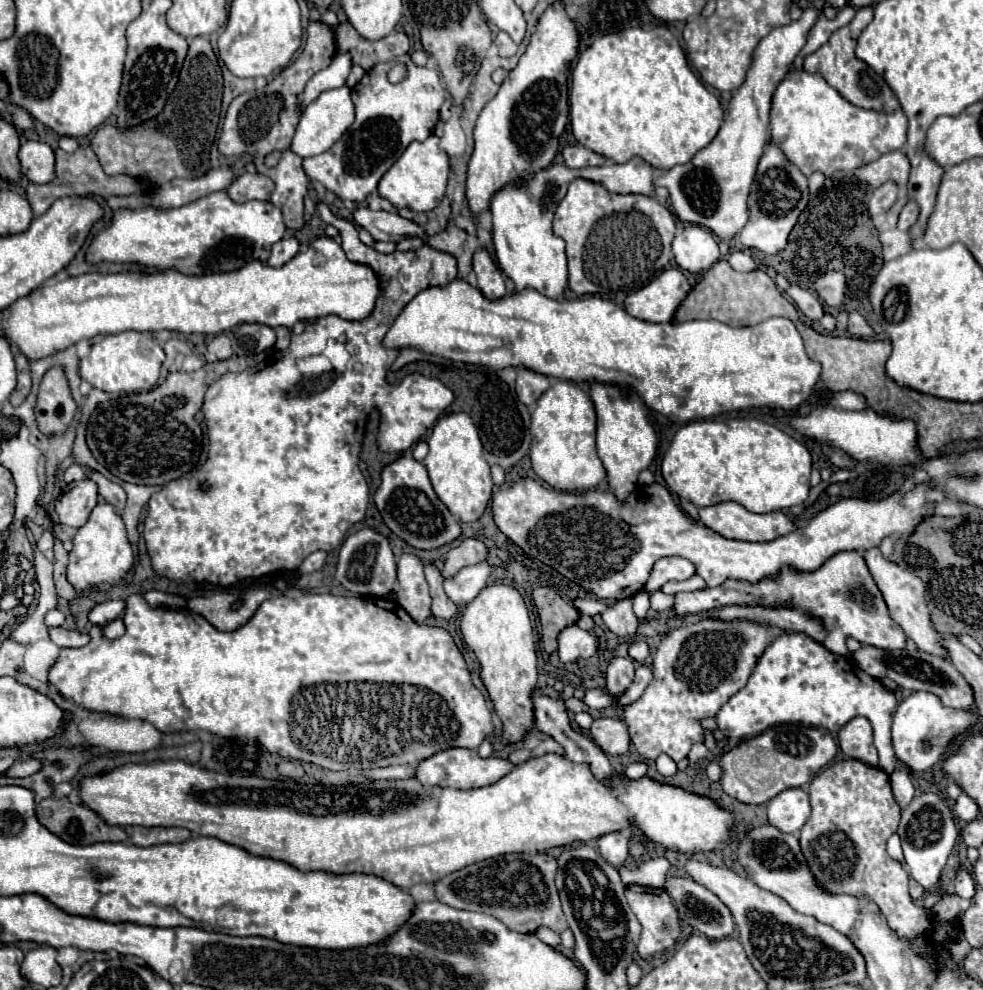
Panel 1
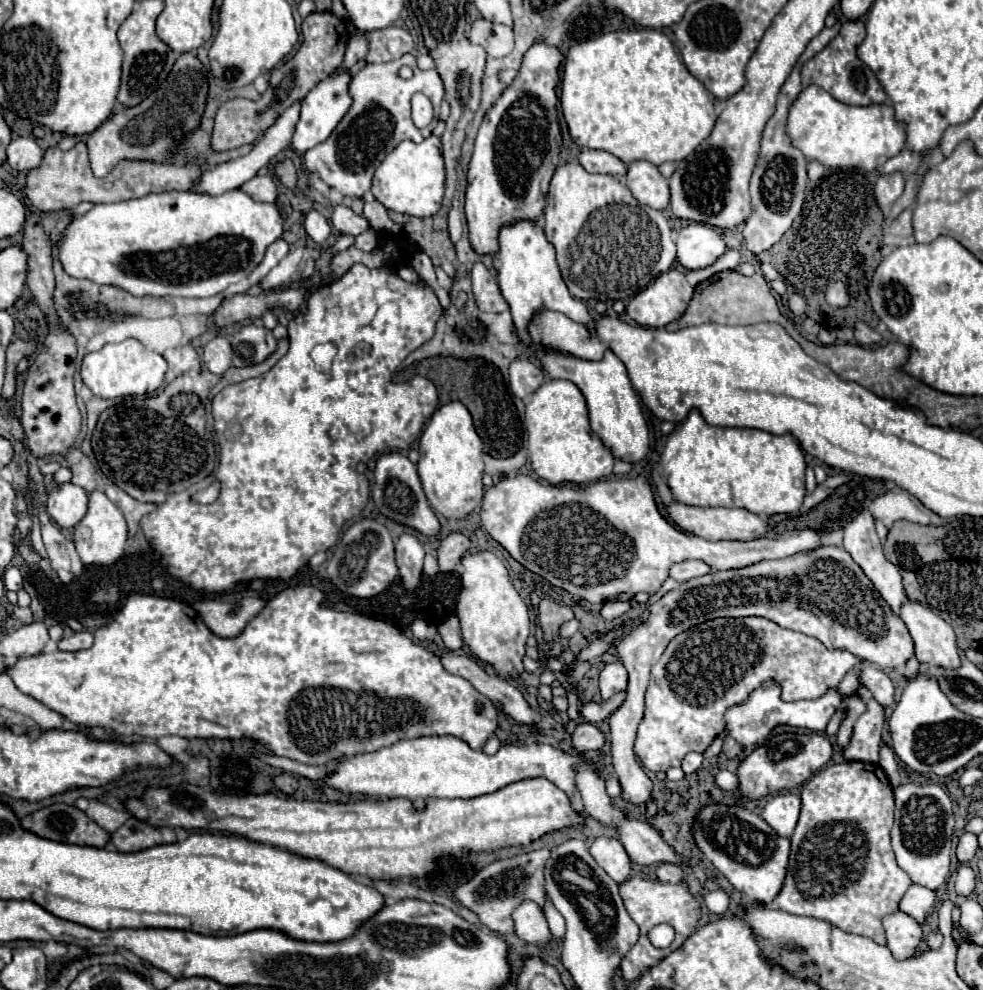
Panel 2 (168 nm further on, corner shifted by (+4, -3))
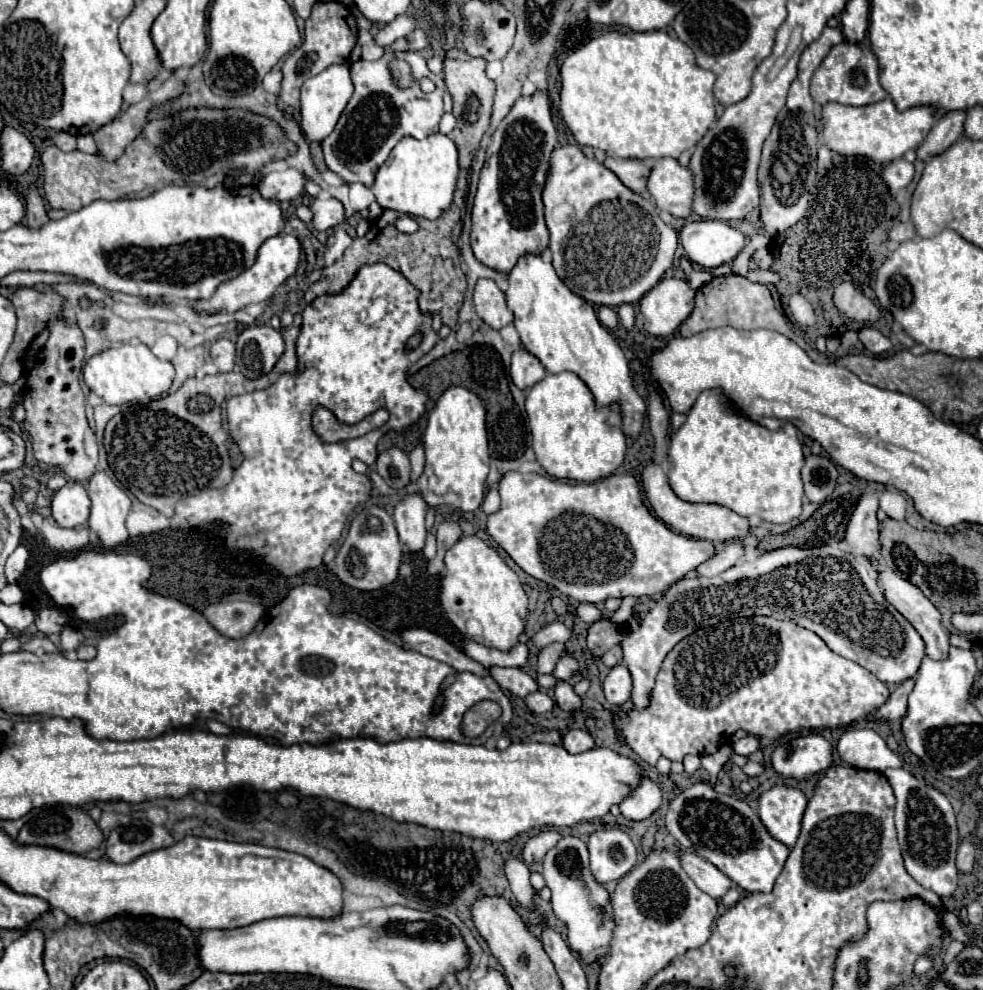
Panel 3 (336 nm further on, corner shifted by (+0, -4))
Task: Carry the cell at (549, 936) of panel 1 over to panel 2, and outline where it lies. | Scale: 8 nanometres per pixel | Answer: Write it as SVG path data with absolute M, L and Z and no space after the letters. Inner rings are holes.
M524 901L516 911L514 911L514 923L516 923L516 935L534 945L546 945L552 941L552 933L548 929L546 917L540 911L538 905L532 901Z

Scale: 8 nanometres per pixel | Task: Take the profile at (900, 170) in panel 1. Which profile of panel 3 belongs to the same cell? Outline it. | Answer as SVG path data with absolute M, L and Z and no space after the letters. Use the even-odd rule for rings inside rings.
M952 110L946 112L946 116L938 118L930 134L926 136L924 144L918 148L916 156L920 160L926 160L930 156L936 156L950 148L962 134L964 134L964 120L966 120L966 110Z

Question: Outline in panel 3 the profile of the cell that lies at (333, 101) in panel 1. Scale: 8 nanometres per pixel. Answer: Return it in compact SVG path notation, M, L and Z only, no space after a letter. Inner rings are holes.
M348 64L328 66L324 72L316 74L314 78L308 78L302 84L302 98L300 98L302 132L306 134L308 140L322 142L334 130L334 126L336 126L342 110L346 108L346 102L350 100L352 92L354 92L354 86L350 80L350 66Z

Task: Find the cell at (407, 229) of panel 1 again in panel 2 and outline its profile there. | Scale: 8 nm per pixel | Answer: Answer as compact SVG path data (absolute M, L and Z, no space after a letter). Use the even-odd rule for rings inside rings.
M344 205L334 207L334 215L330 221L332 221L332 227L344 235L360 235L370 229L370 223L366 221L364 215L358 215Z

